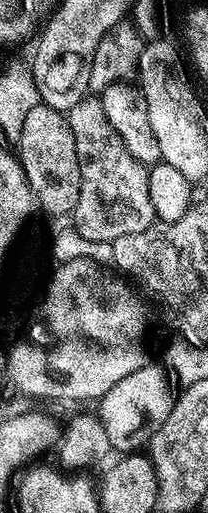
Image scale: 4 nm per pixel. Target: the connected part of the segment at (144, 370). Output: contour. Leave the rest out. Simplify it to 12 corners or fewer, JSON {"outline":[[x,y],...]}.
{"outline":[[149,362],[98,399],[114,451],[142,449],[174,406],[166,369]]}

